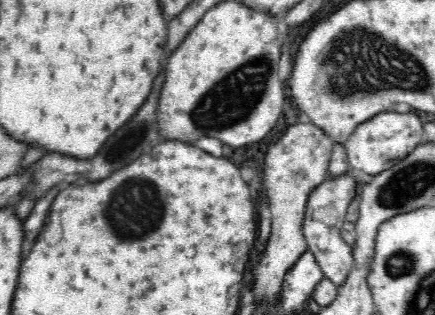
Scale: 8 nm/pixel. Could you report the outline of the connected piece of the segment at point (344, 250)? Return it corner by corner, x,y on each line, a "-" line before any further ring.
350,170
341,174
328,173
308,196
303,233
305,234
310,254
322,269
326,279
330,279
336,286
346,280
346,274
354,268
352,248
346,244
340,235
340,230
349,227
345,214
356,194
356,182
352,179

